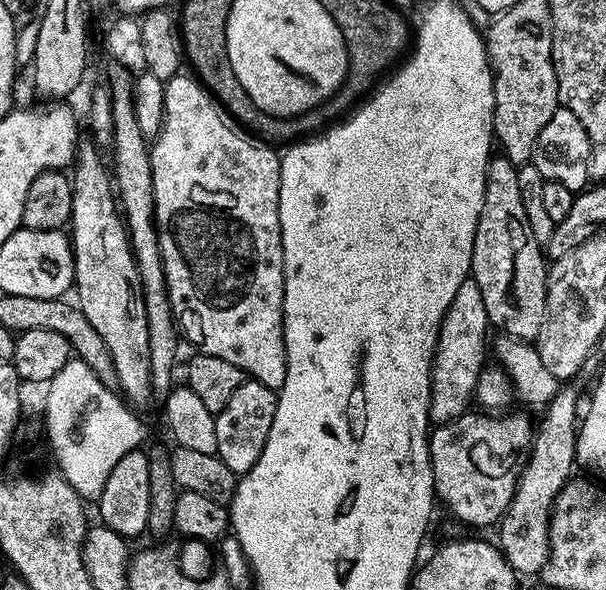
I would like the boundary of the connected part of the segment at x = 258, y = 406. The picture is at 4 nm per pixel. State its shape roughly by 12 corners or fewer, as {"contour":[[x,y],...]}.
{"contour":[[246,378],[215,413],[216,455],[234,473],[260,460],[277,389]]}

